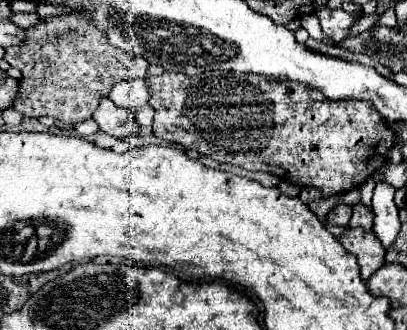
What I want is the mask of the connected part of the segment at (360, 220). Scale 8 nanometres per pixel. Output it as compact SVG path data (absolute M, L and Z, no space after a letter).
M362 202L352 206L352 218L350 218L350 228L364 228L364 230L372 230L372 220L374 220L374 212L368 210Z

